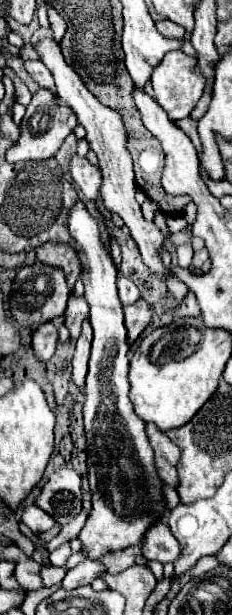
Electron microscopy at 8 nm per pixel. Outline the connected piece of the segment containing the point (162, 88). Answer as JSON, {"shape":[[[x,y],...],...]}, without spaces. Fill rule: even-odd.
{"shape":[[[175,50],[175,52],[167,52],[165,58],[161,60],[161,64],[155,66],[155,70],[151,74],[151,84],[153,84],[153,92],[155,92],[157,102],[167,112],[167,116],[175,122],[175,120],[187,118],[191,114],[191,110],[195,108],[197,100],[203,94],[205,76],[199,68],[197,58],[191,58],[191,56],[183,54],[181,50]]]}

